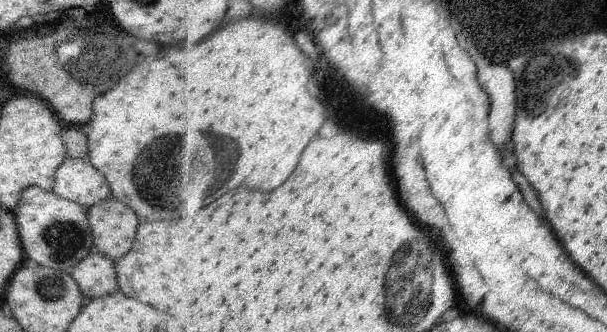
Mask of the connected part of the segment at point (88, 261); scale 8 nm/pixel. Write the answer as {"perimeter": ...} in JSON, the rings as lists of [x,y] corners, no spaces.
{"perimeter":[[[93,250],[69,272],[86,300],[111,295],[118,290],[116,261]]]}

